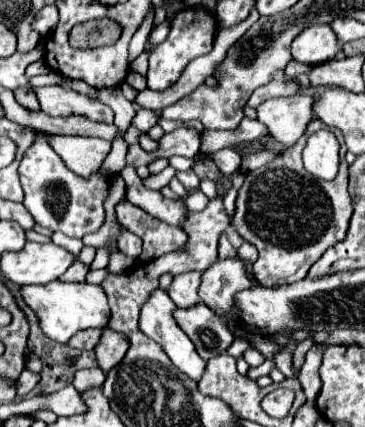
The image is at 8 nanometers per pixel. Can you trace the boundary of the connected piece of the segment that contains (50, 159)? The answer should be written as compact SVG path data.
M37 132L35 144L27 148L19 164L19 178L25 190L23 204L33 214L37 224L51 228L53 232L63 232L71 238L83 238L89 232L97 232L105 224L103 202L109 196L111 178L99 170L89 178L71 172L59 154L51 148L49 134Z

